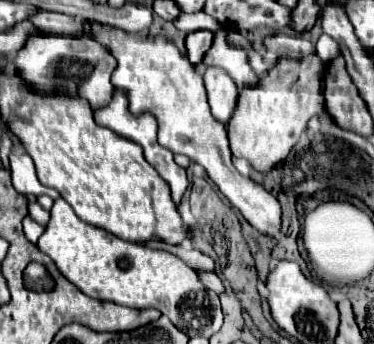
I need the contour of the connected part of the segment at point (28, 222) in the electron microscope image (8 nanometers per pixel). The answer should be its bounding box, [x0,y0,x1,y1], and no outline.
[23,216,45,244]

